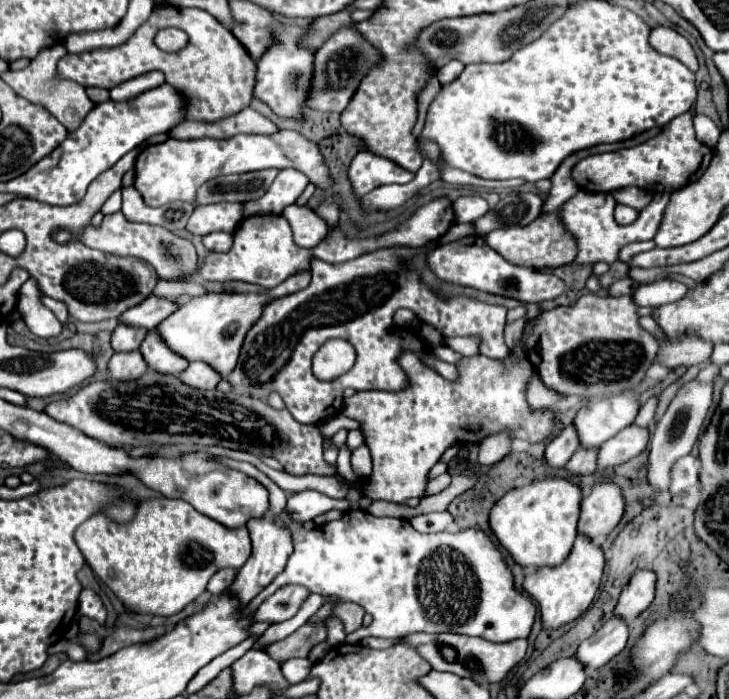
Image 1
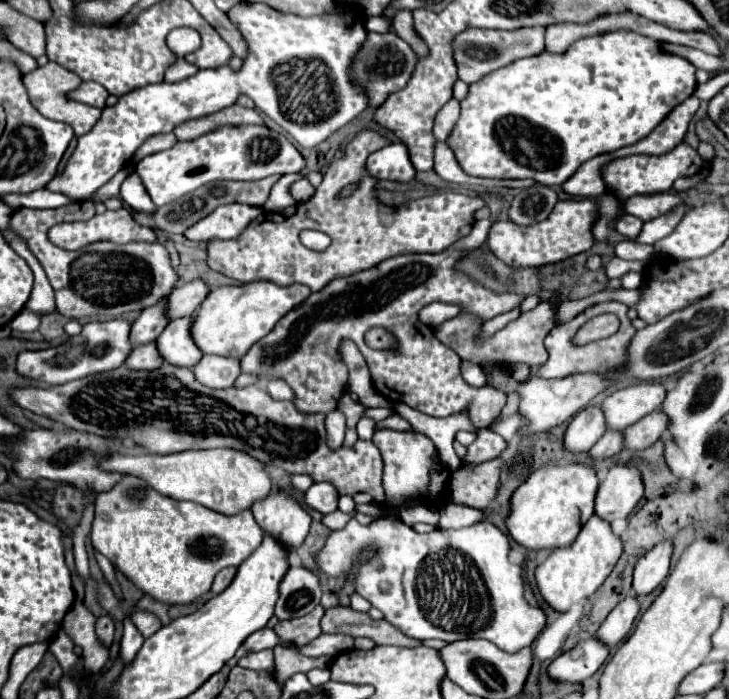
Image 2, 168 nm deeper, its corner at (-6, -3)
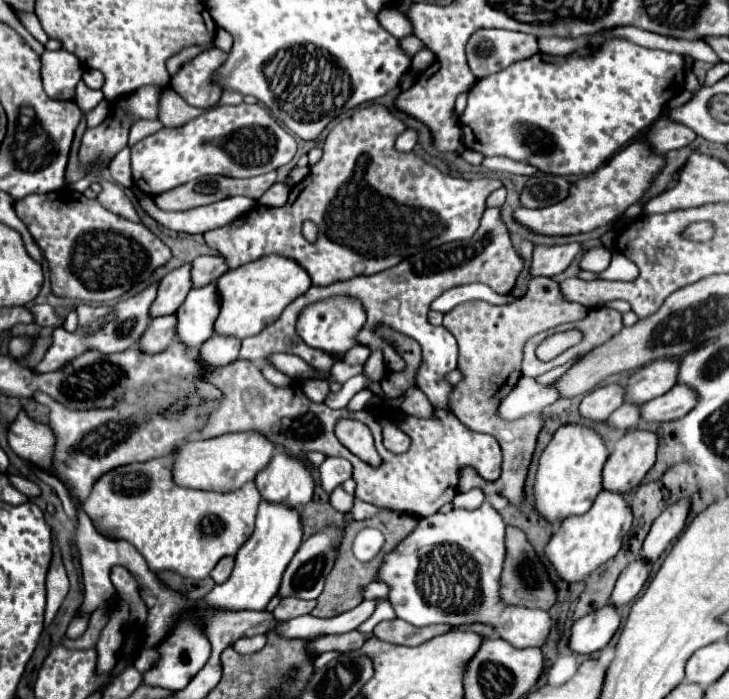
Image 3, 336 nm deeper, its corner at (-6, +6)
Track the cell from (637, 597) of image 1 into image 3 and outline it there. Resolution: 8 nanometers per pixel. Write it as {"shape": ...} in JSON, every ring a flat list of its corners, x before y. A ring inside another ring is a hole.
{"shape":[[678,501,676,505,672,505,670,509,666,509,662,513,662,517,658,517,642,545,642,559,646,563,654,563,664,551,666,547,672,543,674,537,680,535,680,531,684,529,686,523,686,515,688,515,688,501]]}

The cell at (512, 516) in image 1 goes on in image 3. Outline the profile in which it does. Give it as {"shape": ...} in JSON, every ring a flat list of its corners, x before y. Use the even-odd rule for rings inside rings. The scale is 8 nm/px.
{"shape":[[580,425,560,427,538,461,534,481,536,513,548,523,556,523,572,515,584,515,602,491,602,467,606,457,608,451,598,433]]}

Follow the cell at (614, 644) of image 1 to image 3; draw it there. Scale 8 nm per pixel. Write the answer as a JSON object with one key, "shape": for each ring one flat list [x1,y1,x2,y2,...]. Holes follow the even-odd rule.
{"shape":[[642,559,628,565,622,571,622,575,618,577,618,583,616,583,612,597,610,597,610,605,616,609,622,609,626,603,634,601,634,597,644,587,646,579,648,579,648,565]]}

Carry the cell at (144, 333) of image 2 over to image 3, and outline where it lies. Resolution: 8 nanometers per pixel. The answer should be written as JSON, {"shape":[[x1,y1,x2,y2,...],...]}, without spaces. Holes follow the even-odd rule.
{"shape":[[182,265,168,273,158,285,158,297,150,307,150,317,156,319,162,315,176,313,176,309,184,303,190,289,192,289,190,265]]}

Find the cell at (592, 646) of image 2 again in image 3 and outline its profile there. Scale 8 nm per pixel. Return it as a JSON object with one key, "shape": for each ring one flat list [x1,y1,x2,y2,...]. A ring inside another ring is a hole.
{"shape":[[606,605,604,609,590,613,572,625,568,649,578,655,594,655,608,645,618,627,620,613,612,605]]}

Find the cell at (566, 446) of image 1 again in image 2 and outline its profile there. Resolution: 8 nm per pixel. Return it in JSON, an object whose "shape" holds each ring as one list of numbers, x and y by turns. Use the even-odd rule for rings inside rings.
{"shape":[[600,406,580,410,566,430,564,444,572,452,588,452,606,432,606,418]]}

